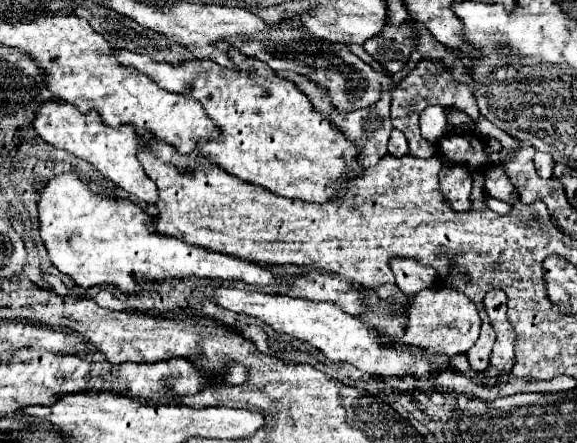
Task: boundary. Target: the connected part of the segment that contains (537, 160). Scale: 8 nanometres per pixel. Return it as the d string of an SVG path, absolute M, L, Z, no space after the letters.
M536 153L536 155L534 155L534 165L536 165L536 169L538 169L538 175L540 175L540 177L544 177L544 179L552 177L554 161L552 161L550 153Z

